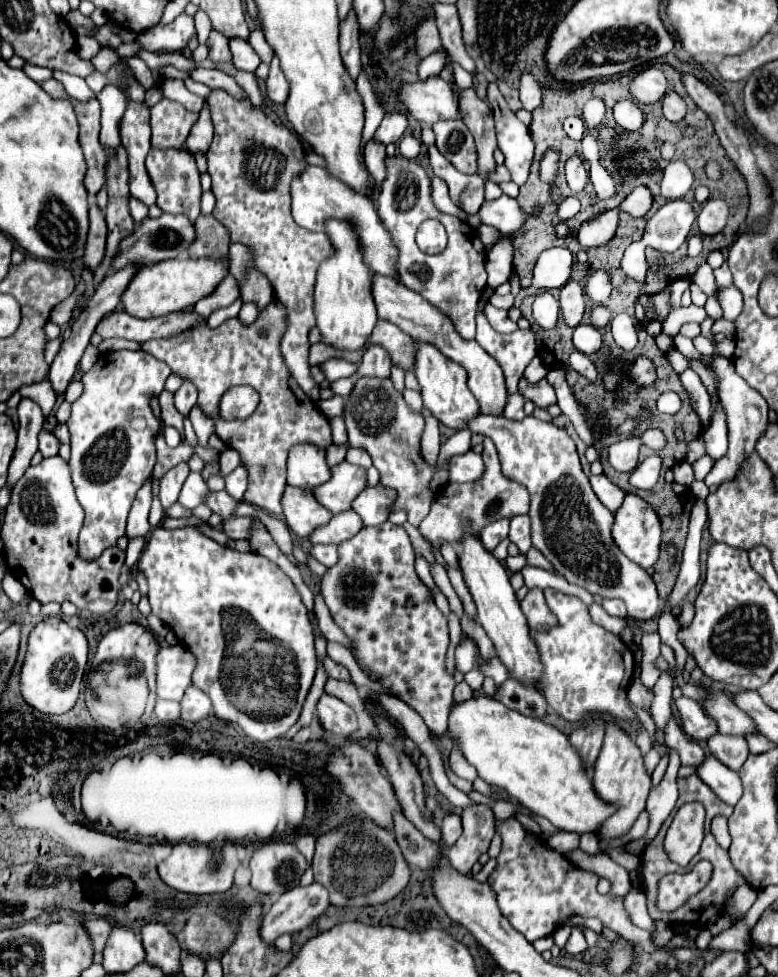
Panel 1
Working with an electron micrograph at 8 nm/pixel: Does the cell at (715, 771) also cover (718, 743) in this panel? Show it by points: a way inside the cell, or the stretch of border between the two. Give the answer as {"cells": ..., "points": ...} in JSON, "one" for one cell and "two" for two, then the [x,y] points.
{"cells":"two","points":[[707,754],[713,755],[715,758],[717,758],[718,761],[721,761],[723,764],[725,764],[727,768],[730,768],[734,771],[738,771]]}

